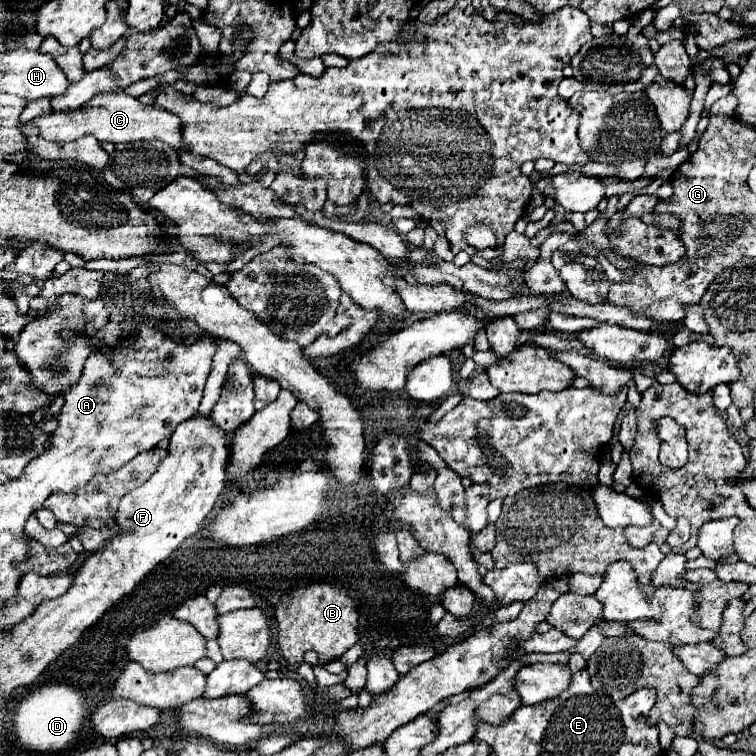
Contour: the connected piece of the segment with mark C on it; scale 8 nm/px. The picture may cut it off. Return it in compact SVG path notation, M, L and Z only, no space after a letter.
M123 91L97 93L91 101L75 111L53 111L31 125L39 127L41 137L49 141L75 141L83 135L95 135L99 143L133 143L133 141L163 141L173 149L181 149L181 119L167 109L157 109L157 105L143 105Z

